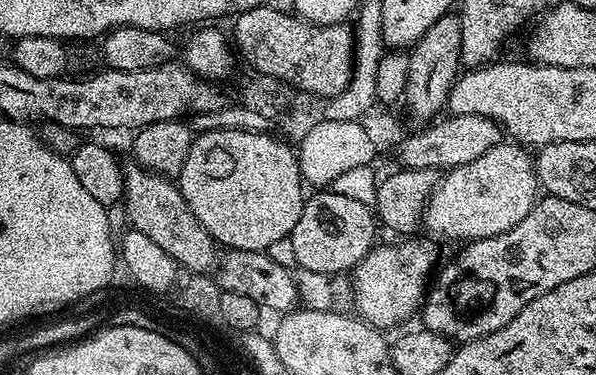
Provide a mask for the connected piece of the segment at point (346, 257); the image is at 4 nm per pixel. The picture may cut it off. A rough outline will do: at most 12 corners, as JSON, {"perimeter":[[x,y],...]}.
{"perimeter":[[309,195],[290,237],[297,265],[351,273],[377,243],[373,209]]}

